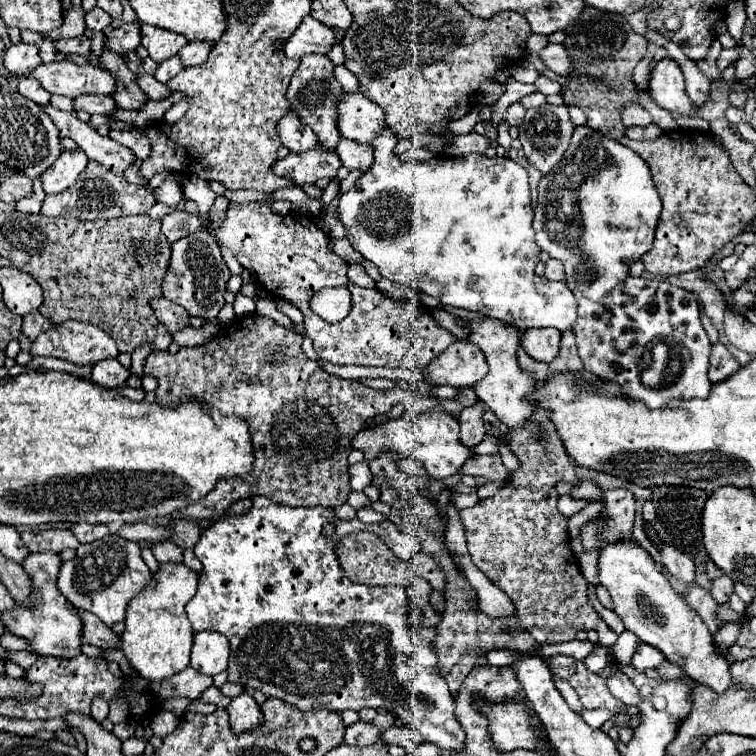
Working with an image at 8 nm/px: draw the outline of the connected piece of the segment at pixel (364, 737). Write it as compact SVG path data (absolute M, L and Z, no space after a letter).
M357 721L355 725L347 727L343 741L349 745L357 745L357 747L367 747L373 745L377 741L379 729L373 723L365 723L365 721Z

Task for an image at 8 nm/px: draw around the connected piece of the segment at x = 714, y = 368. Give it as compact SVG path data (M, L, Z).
M717 343L711 347L711 365L709 365L709 379L713 383L725 381L729 375L733 375L739 369L739 361L727 351L723 343Z

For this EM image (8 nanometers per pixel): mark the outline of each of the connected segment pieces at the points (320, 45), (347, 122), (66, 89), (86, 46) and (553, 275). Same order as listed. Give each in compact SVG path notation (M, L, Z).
M305 17L303 23L295 29L295 33L285 43L283 51L287 59L301 59L303 55L319 53L327 55L335 45L335 35L323 23L317 23L313 17Z
M347 93L339 103L339 131L341 137L371 145L373 139L387 129L385 113L377 103L361 93Z
M71 61L41 63L35 71L27 73L35 77L41 85L53 93L77 99L81 95L113 95L117 89L117 79L113 73L93 65L75 65Z
M79 35L79 37L71 37L71 39L59 39L59 41L55 41L55 47L61 53L87 55L91 49L91 39L87 35Z
M549 259L545 263L545 277L551 281L563 281L565 279L565 271L563 271L563 263L559 259Z

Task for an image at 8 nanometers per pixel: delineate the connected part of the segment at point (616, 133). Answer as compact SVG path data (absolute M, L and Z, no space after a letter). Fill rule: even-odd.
M587 5L585 11L581 13L581 17L577 19L577 23L573 27L567 27L565 31L567 31L567 39L563 41L563 45L569 47L569 53L575 57L579 77L571 77L569 87L565 85L561 93L565 95L565 105L577 105L585 111L589 127L595 127L595 129L603 131L607 137L619 141L625 135L621 111L629 103L639 103L651 113L653 121L663 131L677 129L673 115L669 111L661 109L649 91L639 91L633 81L633 69L645 55L649 43L643 35L633 31L633 27L627 23L625 17L613 15L607 11L599 11L599 9ZM587 73L597 81L587 83L587 79L583 79L583 75L587 75Z

